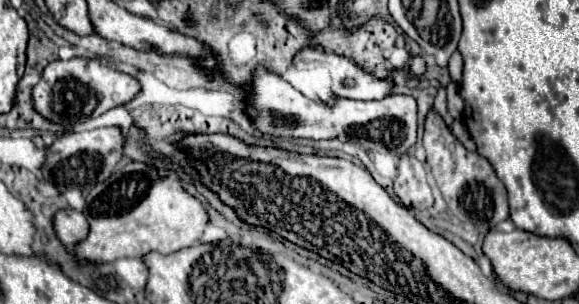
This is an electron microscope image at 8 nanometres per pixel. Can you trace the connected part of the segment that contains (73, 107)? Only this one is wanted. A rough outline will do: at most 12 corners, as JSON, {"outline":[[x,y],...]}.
{"outline":[[99,58],[55,60],[35,110],[61,126],[101,116],[141,92]]}

